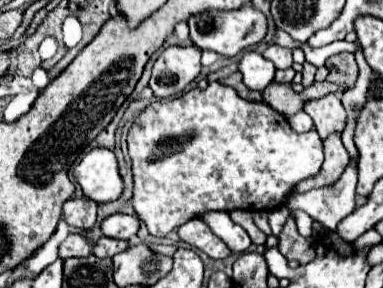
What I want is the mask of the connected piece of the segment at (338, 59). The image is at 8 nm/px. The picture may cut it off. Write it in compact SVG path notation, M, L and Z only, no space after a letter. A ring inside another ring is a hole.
M337 53L337 55L329 57L325 65L331 71L327 75L327 81L335 83L339 87L339 93L347 91L349 87L355 87L359 69L357 69L357 63L355 63L353 53Z

